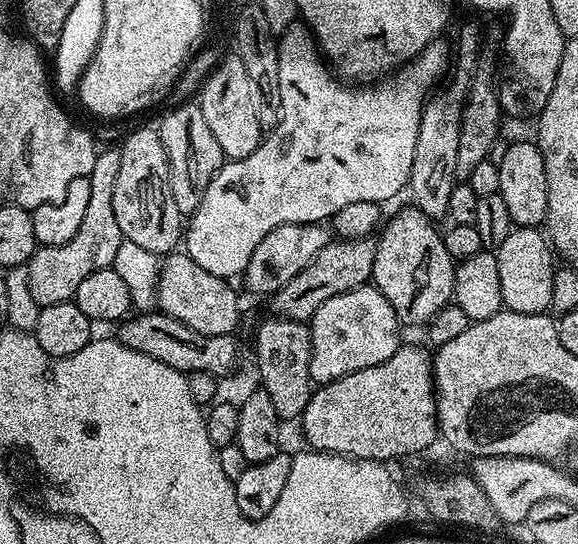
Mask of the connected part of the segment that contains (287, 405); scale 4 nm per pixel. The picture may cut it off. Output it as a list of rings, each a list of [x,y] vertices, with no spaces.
[[[272,318],[265,320],[257,328],[257,372],[261,375],[260,387],[271,398],[275,405],[275,414],[282,420],[296,420],[313,397],[315,385],[311,380],[311,334],[308,323],[288,318]]]

